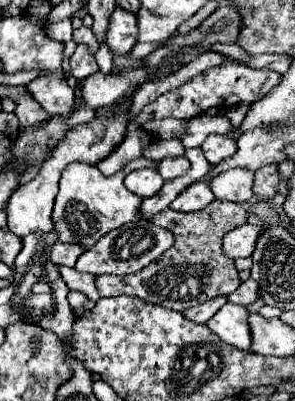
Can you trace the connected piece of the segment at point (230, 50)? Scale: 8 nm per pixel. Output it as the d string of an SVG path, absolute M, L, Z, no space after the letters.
M216 43L208 48L209 51L215 51L230 57L250 57L242 47L234 45L234 43L222 44Z

